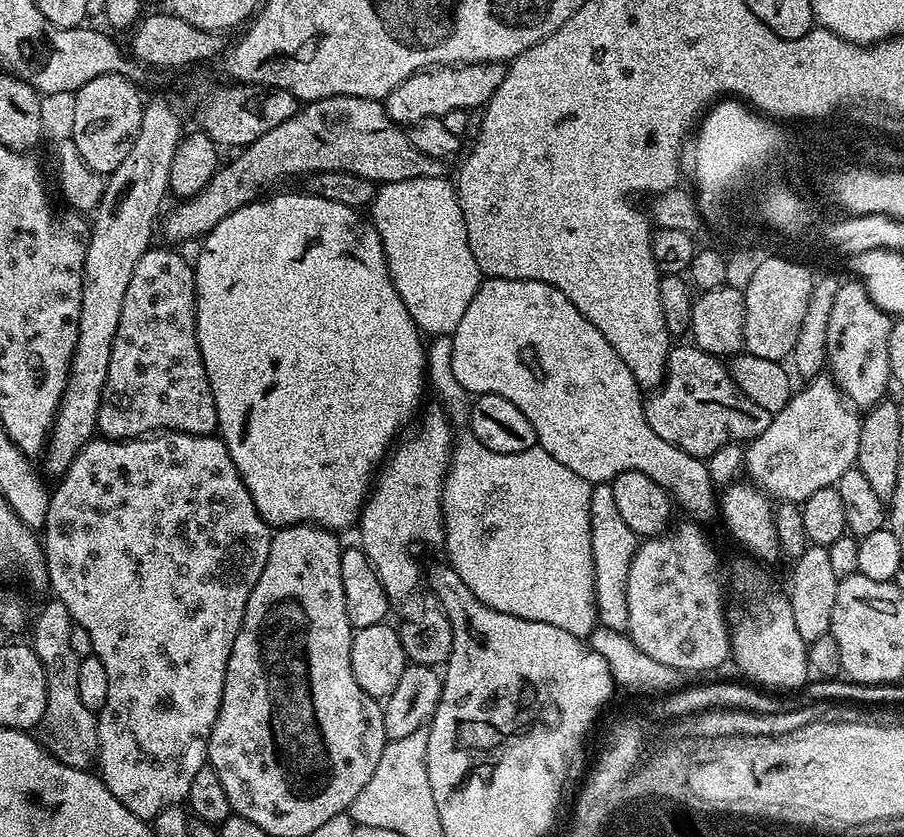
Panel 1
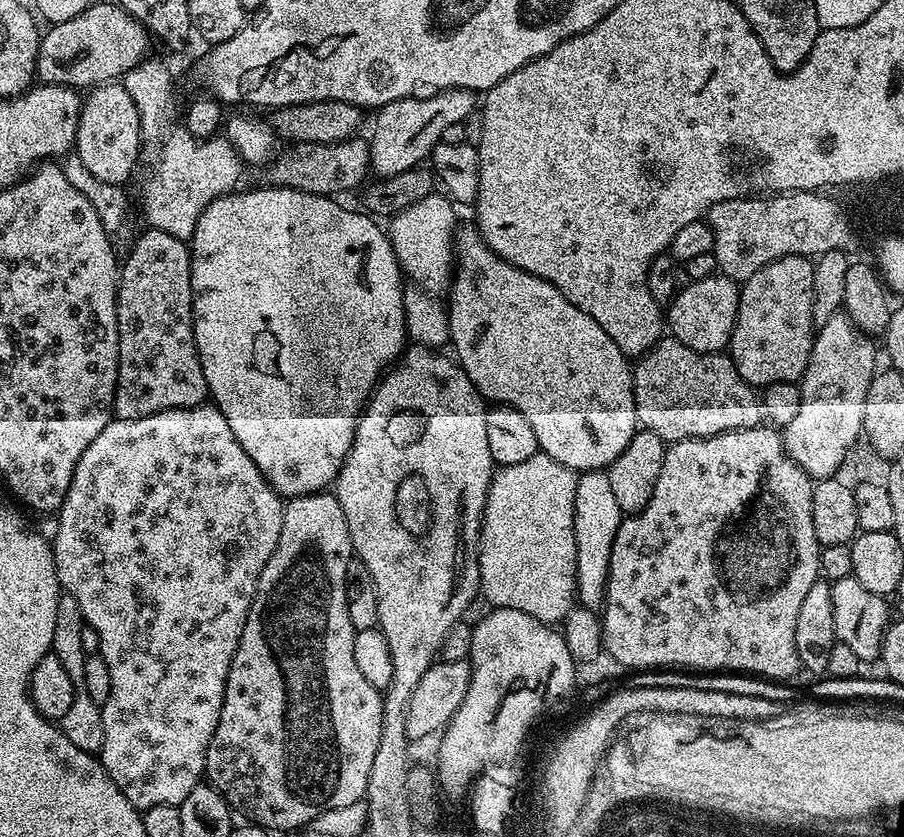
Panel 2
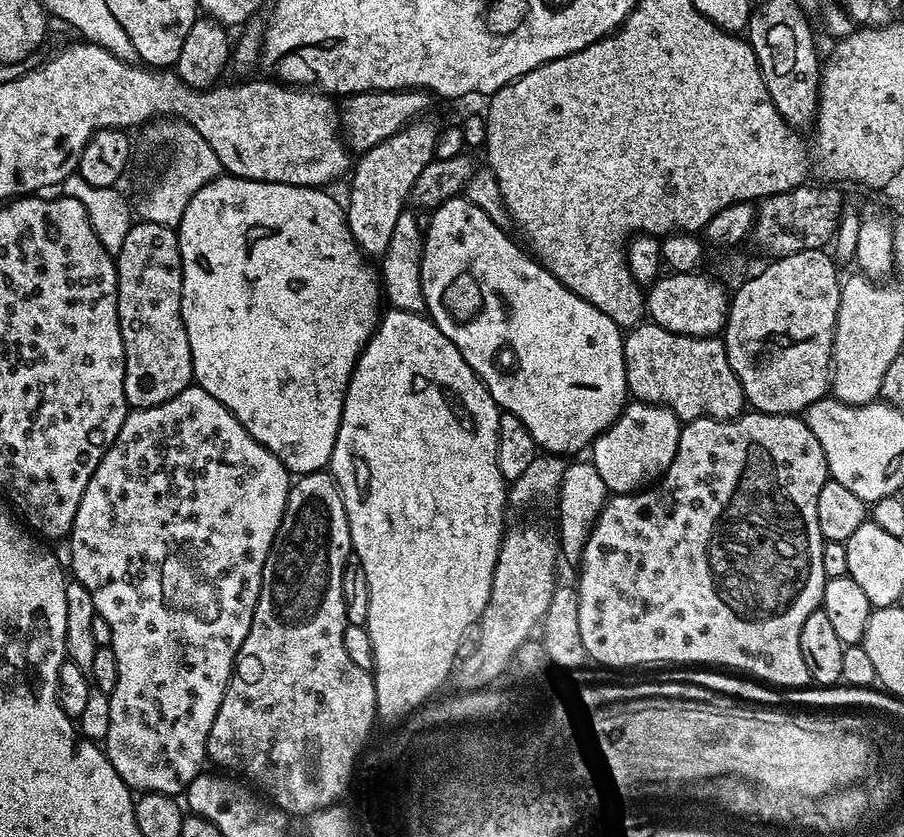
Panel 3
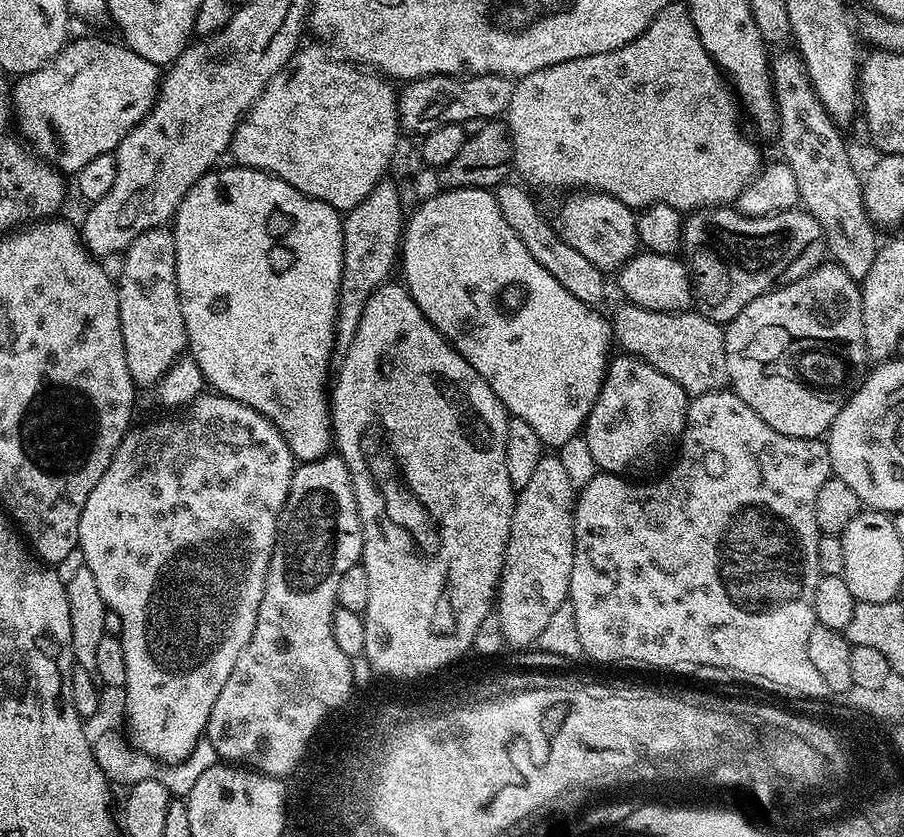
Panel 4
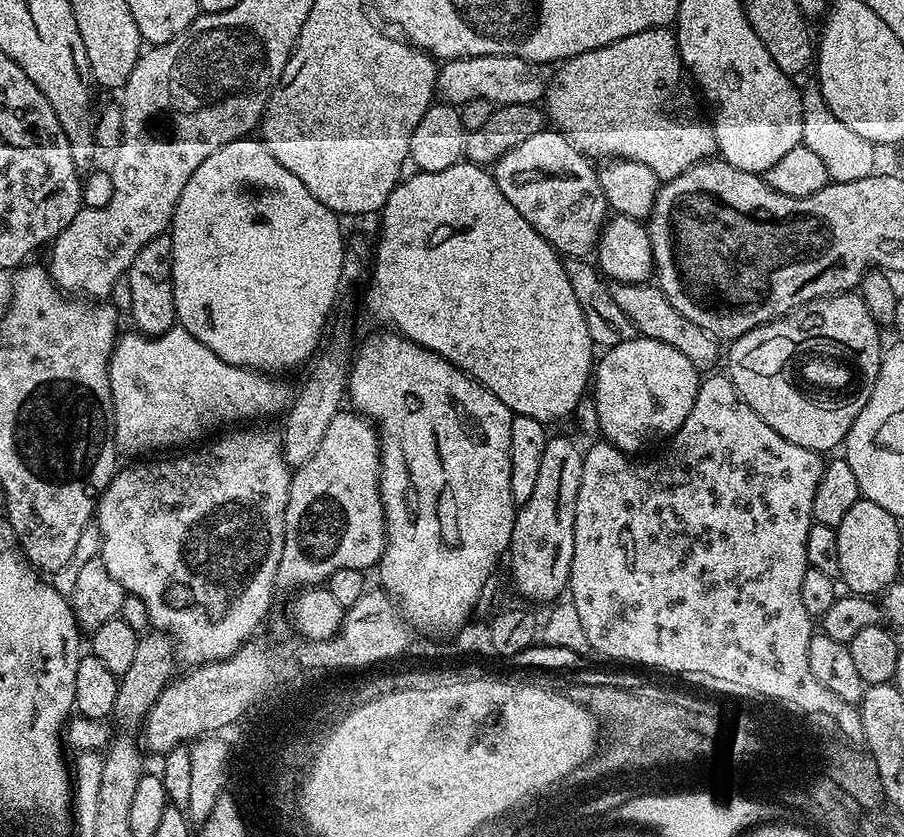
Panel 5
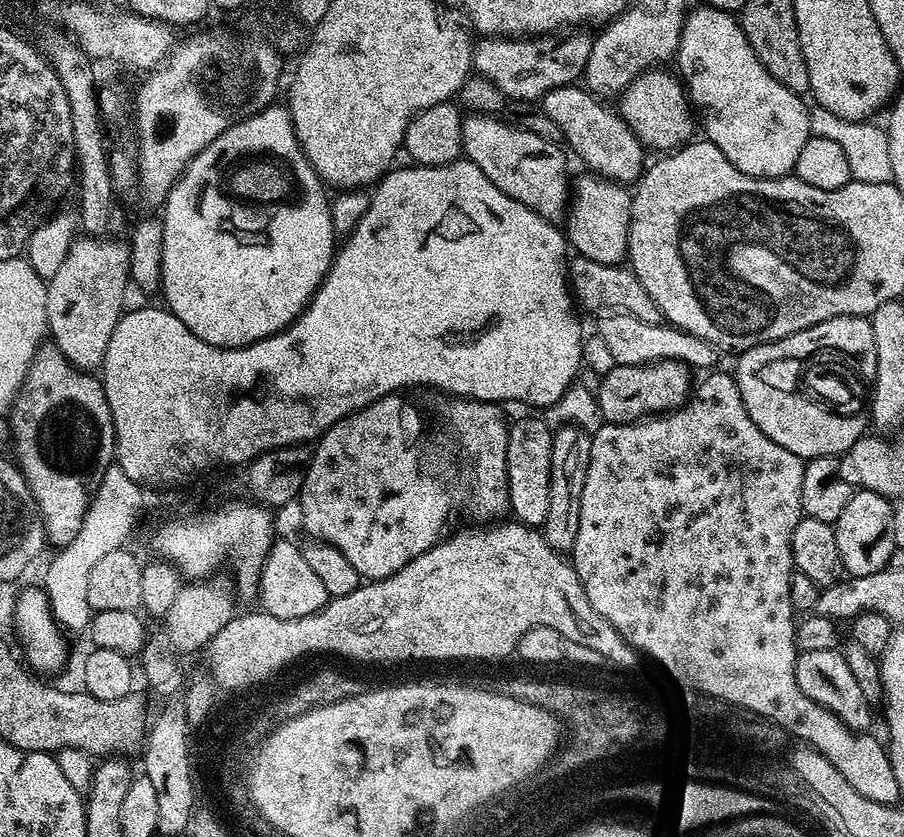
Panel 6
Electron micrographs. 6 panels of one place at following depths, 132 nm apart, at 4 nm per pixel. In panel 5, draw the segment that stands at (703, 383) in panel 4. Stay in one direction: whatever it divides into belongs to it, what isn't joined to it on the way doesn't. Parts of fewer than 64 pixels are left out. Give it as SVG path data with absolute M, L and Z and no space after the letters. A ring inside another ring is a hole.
M613 283L611 289L614 302L618 302L618 307L622 309L622 314L626 314L630 318L630 322L636 327L639 335L661 340L670 346L674 346L674 350L679 350L680 353L686 354L686 358L690 358L690 362L694 362L694 366L701 370L708 370L707 368L719 356L721 359L722 348L716 337L711 336L706 330L702 330L702 326L690 322L690 318L678 314L678 310L674 310L674 306L670 306L666 294L655 283Z

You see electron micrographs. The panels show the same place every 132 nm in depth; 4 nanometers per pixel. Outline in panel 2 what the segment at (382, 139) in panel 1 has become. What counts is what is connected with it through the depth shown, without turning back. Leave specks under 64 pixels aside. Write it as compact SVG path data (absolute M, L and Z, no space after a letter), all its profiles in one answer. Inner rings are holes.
M360 139L343 140L337 144L293 143L289 147L292 148L289 152L281 151L267 165L267 183L277 188L293 188L299 192L309 192L315 196L335 197L340 194L336 192L348 192L356 187L359 189L365 183L364 175L369 175L371 162L369 141Z

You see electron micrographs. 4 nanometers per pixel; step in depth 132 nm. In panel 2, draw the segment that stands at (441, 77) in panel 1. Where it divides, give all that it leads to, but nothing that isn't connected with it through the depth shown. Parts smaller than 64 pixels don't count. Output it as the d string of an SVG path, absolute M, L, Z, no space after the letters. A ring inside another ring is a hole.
M451 88L427 96L396 99L384 104L376 113L374 132L369 137L370 168L376 176L386 178L421 165L441 141L443 130L464 122L478 104L471 89Z

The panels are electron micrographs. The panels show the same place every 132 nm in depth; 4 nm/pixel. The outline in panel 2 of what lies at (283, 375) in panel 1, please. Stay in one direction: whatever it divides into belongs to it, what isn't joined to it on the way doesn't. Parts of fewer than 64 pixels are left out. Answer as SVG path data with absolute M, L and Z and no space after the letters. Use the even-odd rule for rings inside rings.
M263 186L253 192L237 190L227 196L219 196L198 218L198 226L190 241L192 258L192 329L196 349L202 362L202 374L206 378L211 403L230 422L238 446L250 454L250 462L258 466L266 482L281 498L309 496L311 492L323 492L335 481L344 465L346 454L356 433L356 423L373 388L389 366L397 363L406 347L404 329L403 296L405 283L396 260L389 233L379 228L377 221L363 211L351 212L331 196L315 196L293 188Z

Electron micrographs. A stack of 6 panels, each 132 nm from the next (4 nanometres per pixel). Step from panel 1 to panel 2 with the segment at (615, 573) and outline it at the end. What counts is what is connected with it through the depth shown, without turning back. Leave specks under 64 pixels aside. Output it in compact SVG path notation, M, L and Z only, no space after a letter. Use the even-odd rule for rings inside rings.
M607 471L582 472L578 475L578 490L574 490L574 546L576 547L576 600L579 607L599 613L604 607L604 595L610 570L610 550L622 513L614 499Z

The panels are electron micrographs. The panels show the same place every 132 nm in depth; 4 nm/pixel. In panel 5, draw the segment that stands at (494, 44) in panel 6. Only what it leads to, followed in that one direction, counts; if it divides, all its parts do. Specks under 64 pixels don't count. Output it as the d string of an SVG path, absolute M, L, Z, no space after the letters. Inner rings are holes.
M502 54L471 56L457 60L445 60L436 74L436 96L443 103L462 105L471 100L489 100L502 104L536 104L543 101L548 90L550 68L547 64L530 62L526 58L514 58Z

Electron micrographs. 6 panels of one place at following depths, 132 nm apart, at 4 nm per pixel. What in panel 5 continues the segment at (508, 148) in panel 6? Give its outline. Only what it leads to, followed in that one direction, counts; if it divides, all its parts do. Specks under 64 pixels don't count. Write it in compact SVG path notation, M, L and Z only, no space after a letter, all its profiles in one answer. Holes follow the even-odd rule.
M545 130L526 138L514 150L506 150L502 158L494 165L494 175L498 182L498 190L506 194L510 206L552 243L553 248L564 258L584 258L595 249L600 241L600 232L610 216L610 209L606 202L606 194L602 194L600 173L594 167L593 161L582 153L559 130Z

